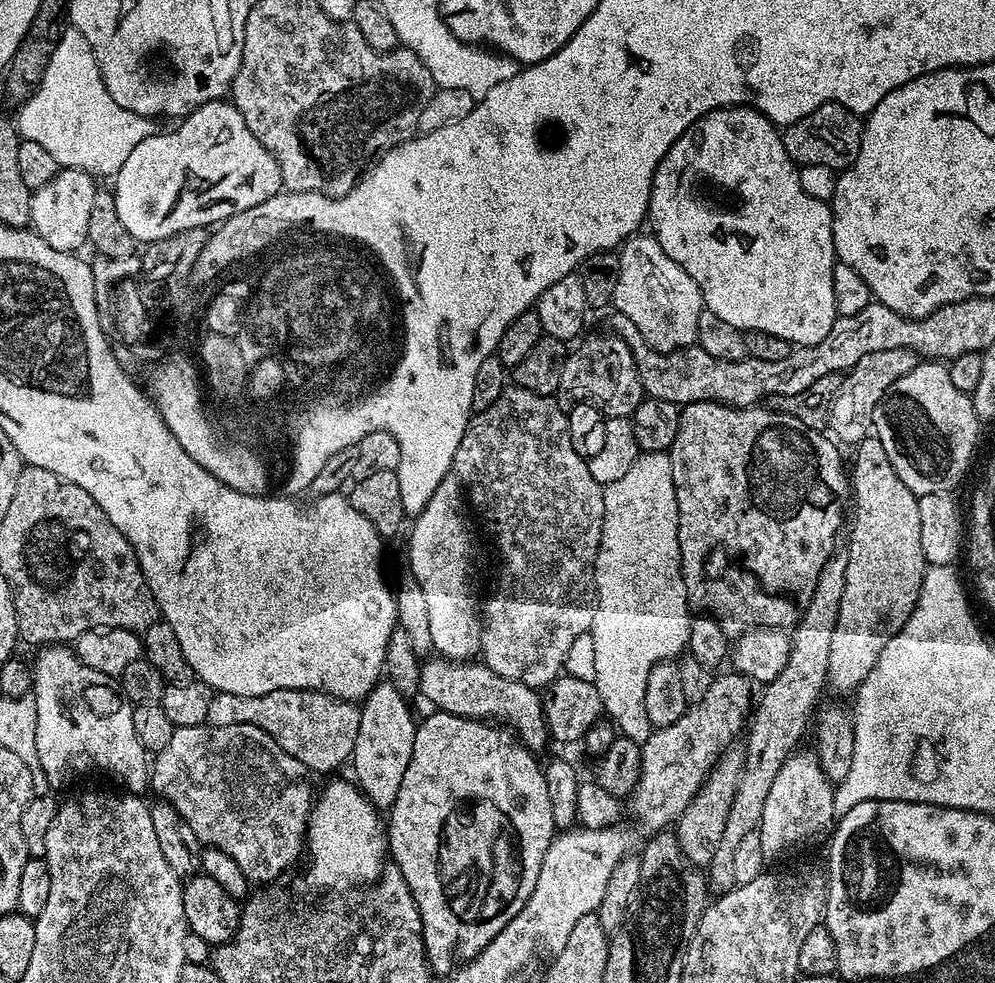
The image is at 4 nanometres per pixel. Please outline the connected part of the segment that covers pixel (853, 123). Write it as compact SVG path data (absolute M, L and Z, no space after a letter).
M833 102L818 106L818 110L806 114L806 118L798 118L798 122L787 125L782 135L786 154L790 154L790 158L797 166L809 164L843 170L850 167L858 158L863 133L864 125L861 117L855 112L846 110L846 106Z

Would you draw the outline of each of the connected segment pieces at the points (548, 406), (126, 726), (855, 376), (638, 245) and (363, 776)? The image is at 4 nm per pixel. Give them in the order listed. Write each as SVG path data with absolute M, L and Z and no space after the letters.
M515 386L505 387L502 394L498 394L498 402L494 402L494 406L486 406L486 410L475 413L472 419L468 421L466 426L466 434L462 434L462 442L458 442L458 451L454 453L454 462L452 463L452 472L457 480L460 481L463 491L466 493L466 500L469 505L472 504L480 511L480 516L484 520L492 523L492 536L496 539L496 552L500 555L500 573L496 576L496 589L488 596L488 601L482 604L482 627L480 630L480 650L479 655L482 657L483 663L488 665L490 670L494 670L494 674L502 674L502 678L510 678L514 682L522 682L526 686L537 690L547 689L548 685L565 671L568 663L568 655L570 654L570 646L574 646L574 638L579 636L587 636L591 633L592 623L594 622L594 610L596 609L596 555L600 549L600 539L602 538L602 522L604 521L604 488L598 482L594 482L594 478L588 469L587 459L579 456L574 450L574 446L570 446L570 430L568 429L568 414L565 409L560 407L555 398L551 396L543 396L542 394L534 394L525 388L517 388Z
M44 646L32 664L32 690L31 695L36 697L36 713L38 722L36 723L36 741L38 742L38 762L42 762L42 770L46 774L49 785L53 789L60 788L63 784L68 784L71 780L76 780L79 776L109 776L113 780L113 785L127 790L133 794L144 794L150 788L150 756L149 753L141 749L138 742L138 734L134 734L134 718L132 717L133 705L127 703L118 687L117 681L113 677L102 674L98 670L93 670L86 666L77 658L75 651L68 646Z
M903 348L902 350L878 350L875 354L866 354L866 358L858 358L853 368L848 369L841 379L840 389L830 406L827 431L841 445L855 446L867 438L873 431L878 402L910 370L914 370L918 363L916 353Z
M633 234L619 249L620 273L612 304L621 316L638 326L638 334L659 352L675 352L696 344L698 318L706 311L698 282L662 250L651 234Z
M381 682L373 686L370 694L365 696L360 709L360 725L358 738L354 741L354 750L350 757L350 769L356 777L354 783L363 792L366 799L377 810L391 809L398 798L398 786L402 786L402 778L406 775L406 766L410 766L410 754L414 754L414 734L416 733L417 717L412 717L409 697L403 696L389 682Z

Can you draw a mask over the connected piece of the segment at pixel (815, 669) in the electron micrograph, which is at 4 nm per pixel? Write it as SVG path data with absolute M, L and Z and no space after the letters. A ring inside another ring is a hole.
M834 554L826 562L822 574L818 580L818 586L806 606L806 610L800 615L798 621L791 629L792 649L790 658L786 658L786 666L782 666L782 674L774 678L774 682L763 685L761 694L754 704L754 711L750 716L750 723L746 728L745 746L742 746L744 754L744 765L738 778L738 790L734 790L734 802L730 804L730 814L726 818L726 827L722 833L722 839L718 841L718 850L714 850L714 858L708 863L706 869L706 879L709 889L713 893L719 894L728 892L737 885L734 878L734 854L738 850L738 842L746 838L746 834L757 831L762 822L762 810L766 806L766 797L770 795L770 785L778 775L778 770L788 760L793 752L797 751L800 739L804 736L804 731L809 731L810 725L814 720L814 713L822 698L820 695L826 692L828 683L828 671L830 670L830 641L834 638L834 626L838 622L838 610L842 606L842 590L846 590L846 562L847 555Z

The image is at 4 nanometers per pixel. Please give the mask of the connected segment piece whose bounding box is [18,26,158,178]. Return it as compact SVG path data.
M65 27L46 62L46 70L31 96L19 105L18 127L23 139L46 146L60 168L89 172L93 178L115 177L122 162L130 158L138 142L155 136L155 119L134 114L110 98L106 82L98 70L90 42L77 28Z

